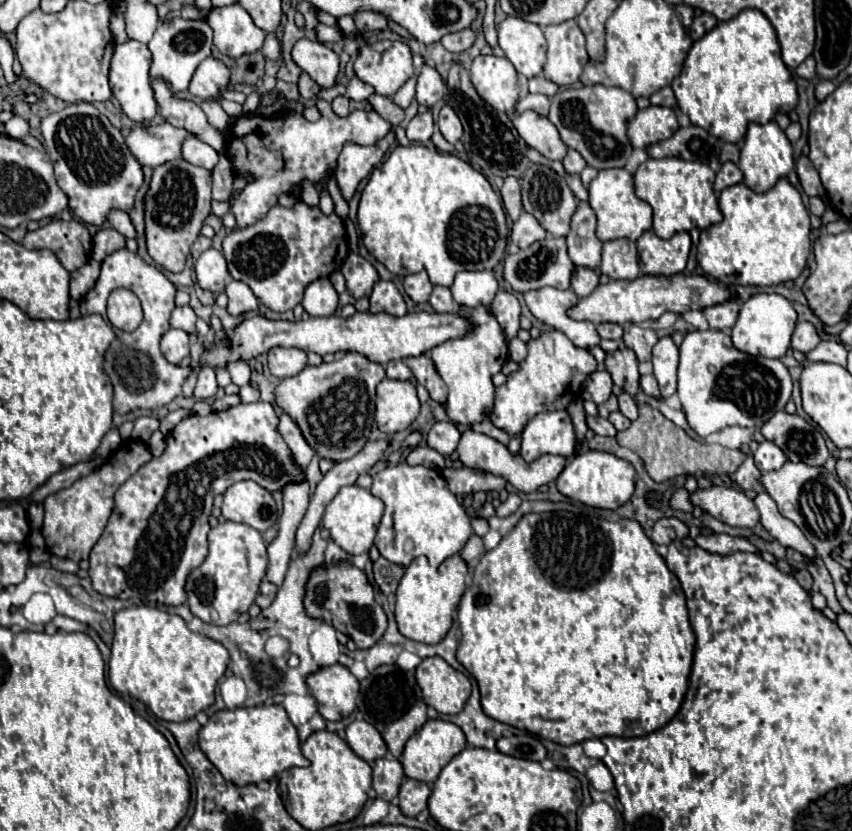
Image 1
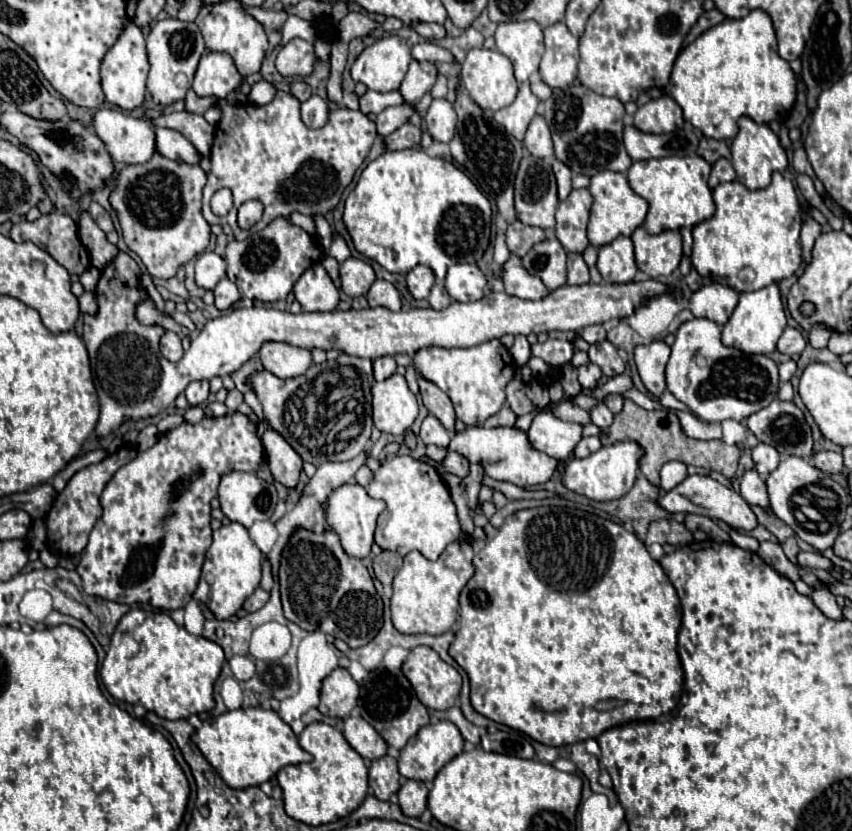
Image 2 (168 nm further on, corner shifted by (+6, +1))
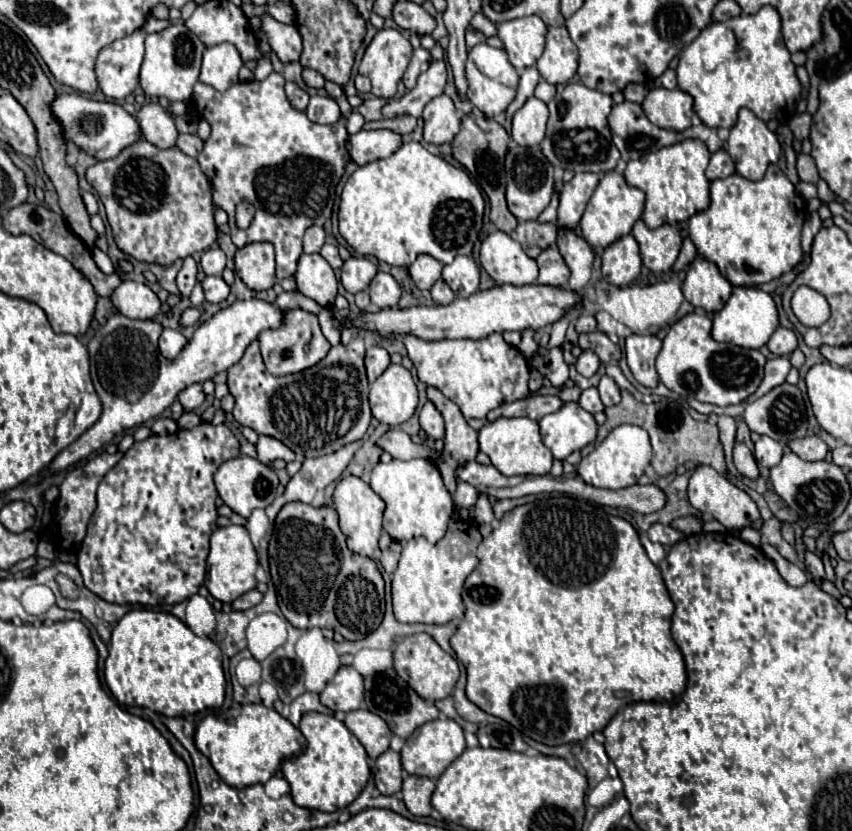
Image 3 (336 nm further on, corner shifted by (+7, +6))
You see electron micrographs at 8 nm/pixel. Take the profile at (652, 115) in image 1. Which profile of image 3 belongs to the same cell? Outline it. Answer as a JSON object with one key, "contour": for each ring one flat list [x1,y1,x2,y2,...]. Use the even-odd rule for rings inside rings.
{"contour":[[653,88,649,90,649,94,643,100,643,108,647,118,657,124,659,128,665,130,675,130,675,132,683,132,691,126,691,118,693,118,693,98,675,88,675,90,667,90,667,88]]}

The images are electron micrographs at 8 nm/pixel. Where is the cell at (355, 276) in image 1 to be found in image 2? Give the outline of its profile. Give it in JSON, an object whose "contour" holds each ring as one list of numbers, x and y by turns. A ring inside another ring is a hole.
{"contour":[[350,257,346,259,342,265,340,265,340,281,342,281,342,291,348,295,348,297,360,297,360,295,366,295,370,285,374,283,374,269,362,261,362,259,356,259,356,257]]}

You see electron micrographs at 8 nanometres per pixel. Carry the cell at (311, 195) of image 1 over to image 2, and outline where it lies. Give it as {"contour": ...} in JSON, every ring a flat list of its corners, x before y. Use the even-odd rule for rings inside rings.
{"contour":[[312,215,314,223,316,223,316,235,318,235,318,241,322,241,322,249,324,253,328,251,330,243,332,243,332,227,330,223,322,217,322,215]]}

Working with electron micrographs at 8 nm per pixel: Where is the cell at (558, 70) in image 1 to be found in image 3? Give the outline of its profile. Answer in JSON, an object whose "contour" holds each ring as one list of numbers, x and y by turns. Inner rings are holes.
{"contour":[[565,26,549,28,547,46,537,60,539,74,549,84,567,84,577,72,577,46,569,38]]}

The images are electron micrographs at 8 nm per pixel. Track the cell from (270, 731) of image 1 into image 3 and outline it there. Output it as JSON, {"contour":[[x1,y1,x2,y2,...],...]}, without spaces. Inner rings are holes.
{"contour":[[233,704,229,710,221,710,205,716,195,730,197,748,209,758,217,774,233,788,245,788,253,784,265,784,281,766,283,760,295,758,305,750,305,736,295,728,287,718,283,718,277,710,267,708,263,704]]}

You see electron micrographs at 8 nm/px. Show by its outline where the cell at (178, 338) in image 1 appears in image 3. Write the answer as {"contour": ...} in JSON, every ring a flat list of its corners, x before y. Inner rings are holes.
{"contour":[[165,328,161,332,161,338,159,338,159,352,161,352,163,358,171,360,185,348,185,344,187,344,187,340,185,340,185,336,181,332]]}

